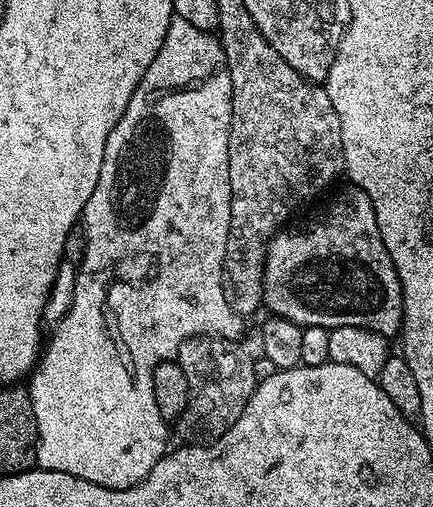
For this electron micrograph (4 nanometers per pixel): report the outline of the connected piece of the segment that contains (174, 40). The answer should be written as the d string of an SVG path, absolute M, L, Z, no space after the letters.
M174 16L172 23L167 27L163 47L159 47L159 55L155 55L151 67L147 67L147 75L143 75L139 87L135 87L131 103L127 103L127 111L123 111L119 123L115 123L111 135L107 135L99 183L95 183L95 191L91 191L91 199L87 199L85 204L83 226L86 231L86 254L83 255L81 264L77 266L75 295L71 299L67 315L63 315L58 325L52 326L50 333L53 334L50 337L48 334L47 344L27 381L37 424L36 468L63 471L67 475L87 479L87 483L95 483L108 489L126 489L139 483L149 474L151 467L155 467L155 463L159 463L159 459L165 456L167 452L165 444L169 441L169 433L171 437L170 426L163 419L163 415L159 415L159 407L155 403L153 390L155 367L159 363L176 358L178 347L189 337L212 334L214 337L224 337L226 341L237 341L245 332L246 322L229 305L223 276L233 198L229 182L229 128L232 114L231 75L220 40L212 32L191 27L187 19Z

